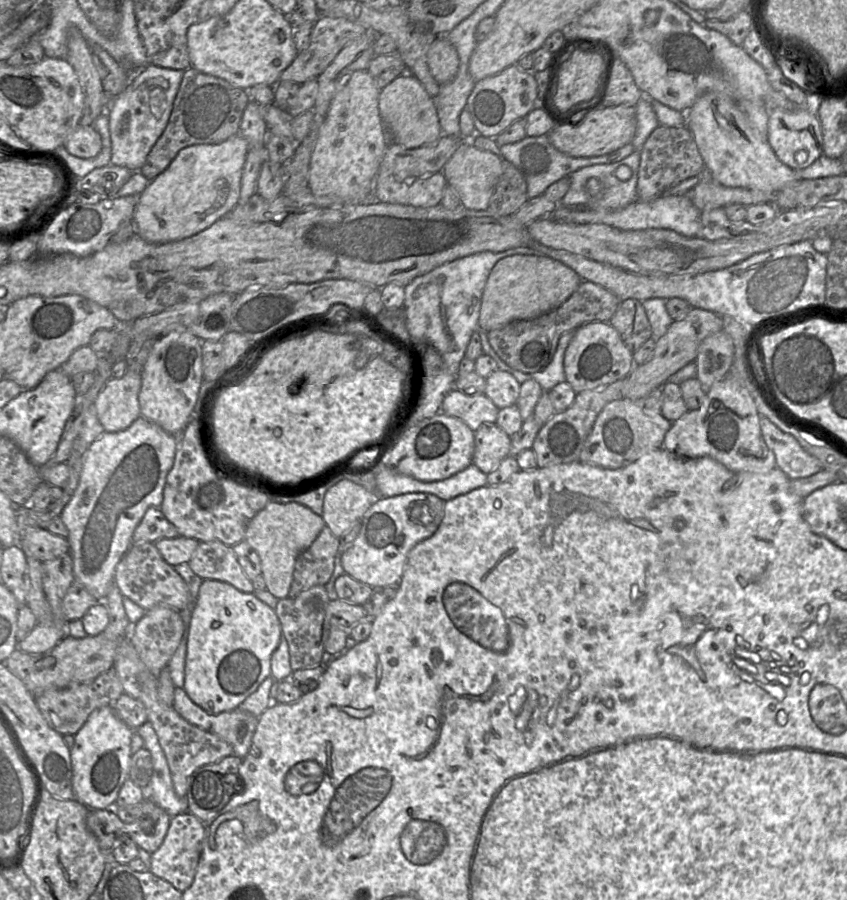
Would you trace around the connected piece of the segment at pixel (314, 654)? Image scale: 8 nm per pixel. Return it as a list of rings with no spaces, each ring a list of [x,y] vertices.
[[[321,585],[302,591],[294,598],[278,600],[275,613],[281,624],[282,635],[288,644],[290,666],[293,671],[320,665],[331,629],[325,614],[330,600],[325,587]]]

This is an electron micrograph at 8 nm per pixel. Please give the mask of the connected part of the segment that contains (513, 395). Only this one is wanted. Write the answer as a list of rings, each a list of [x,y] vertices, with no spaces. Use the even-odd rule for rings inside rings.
[[[497,369],[486,378],[484,394],[499,408],[516,405],[521,384],[510,373]]]

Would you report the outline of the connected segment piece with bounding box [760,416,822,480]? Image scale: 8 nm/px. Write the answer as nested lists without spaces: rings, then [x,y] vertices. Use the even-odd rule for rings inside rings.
[[[760,416],[762,436],[773,452],[776,467],[790,479],[805,478],[822,469],[816,457],[807,453],[791,435],[776,427],[767,417]]]

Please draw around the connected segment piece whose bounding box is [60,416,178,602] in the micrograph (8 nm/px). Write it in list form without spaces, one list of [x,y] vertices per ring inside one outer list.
[[[140,416],[130,427],[116,433],[103,433],[81,455],[82,469],[78,486],[60,514],[68,531],[67,541],[73,563],[74,581],[99,602],[114,585],[115,568],[128,552],[132,535],[150,507],[160,507],[168,472],[173,466],[178,438]]]

